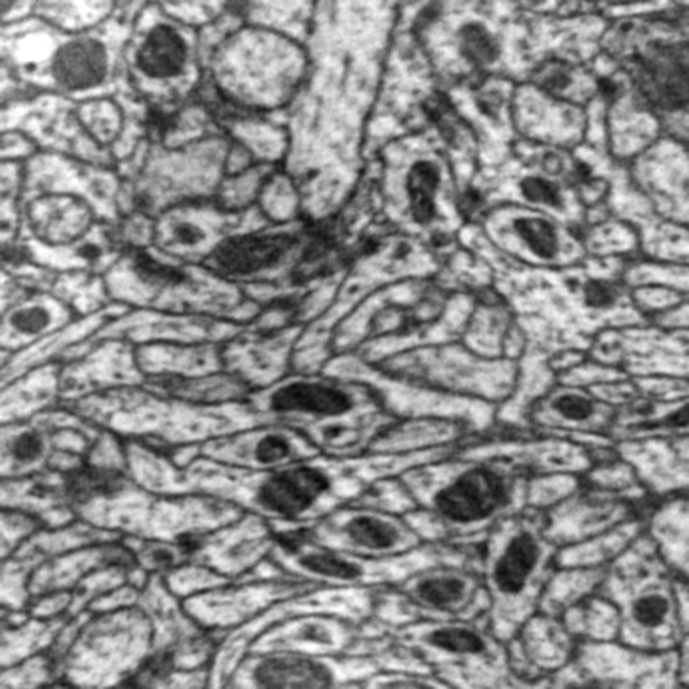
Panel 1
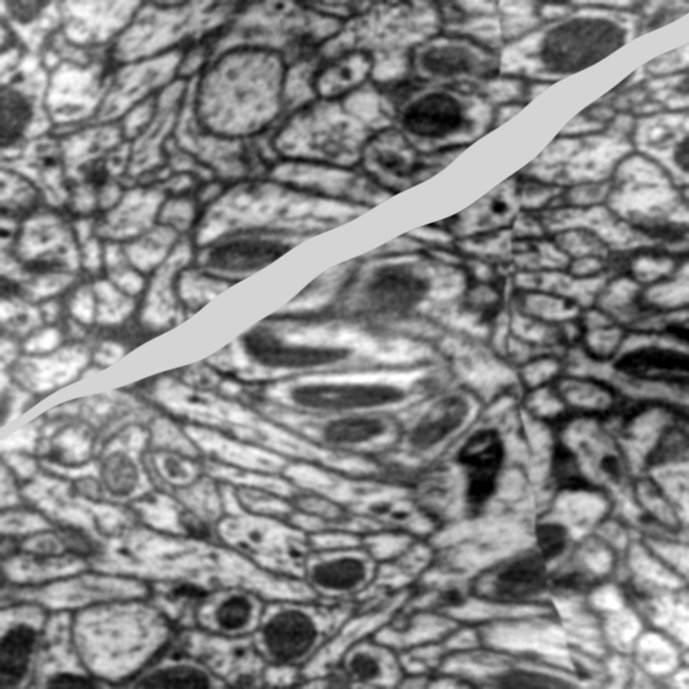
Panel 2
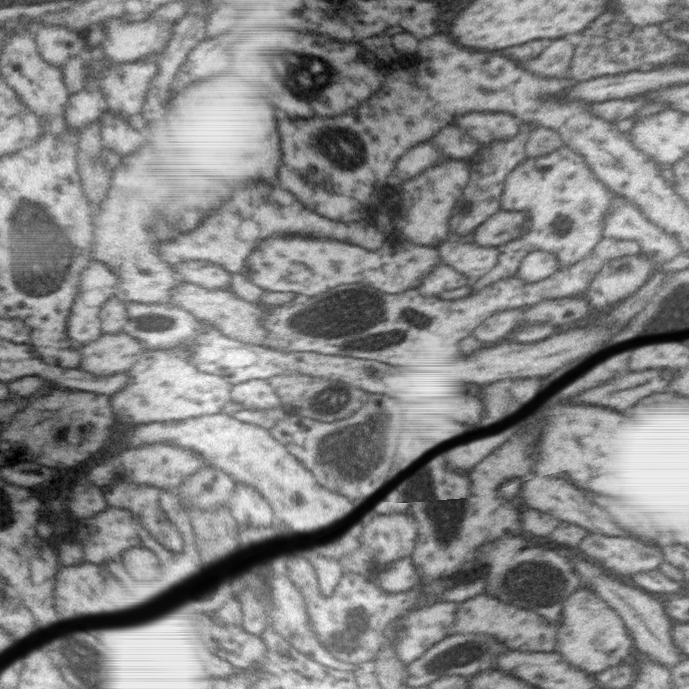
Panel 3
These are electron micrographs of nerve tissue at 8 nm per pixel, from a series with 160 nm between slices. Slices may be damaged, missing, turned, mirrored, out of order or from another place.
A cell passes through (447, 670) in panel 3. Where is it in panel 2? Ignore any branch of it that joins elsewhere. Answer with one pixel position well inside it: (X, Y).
(511, 678)

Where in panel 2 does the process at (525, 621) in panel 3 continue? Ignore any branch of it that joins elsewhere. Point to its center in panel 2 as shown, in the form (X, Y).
(559, 645)

